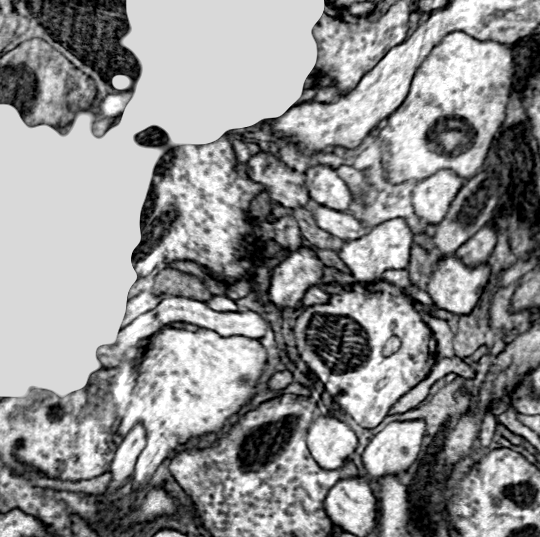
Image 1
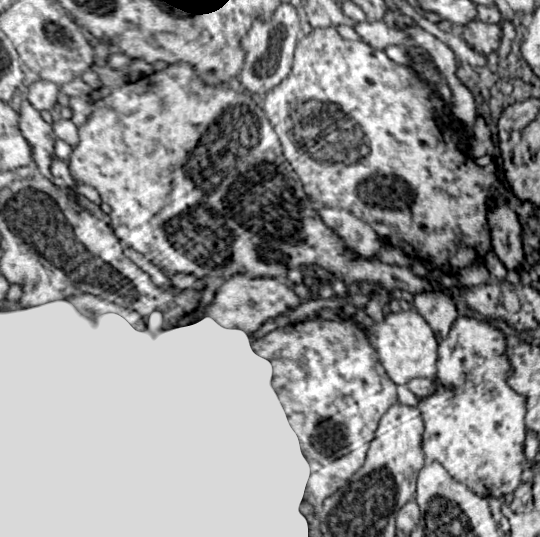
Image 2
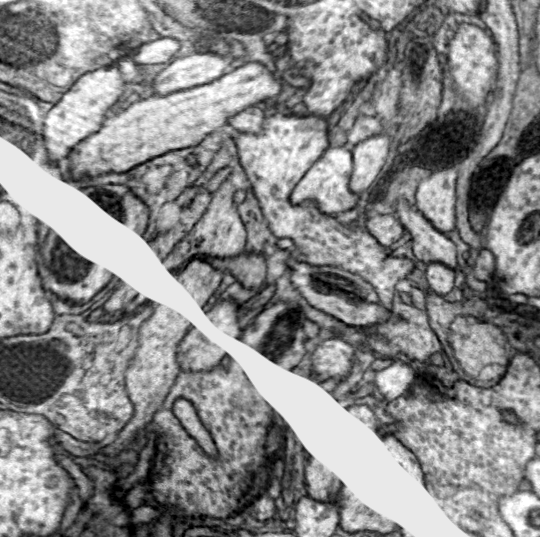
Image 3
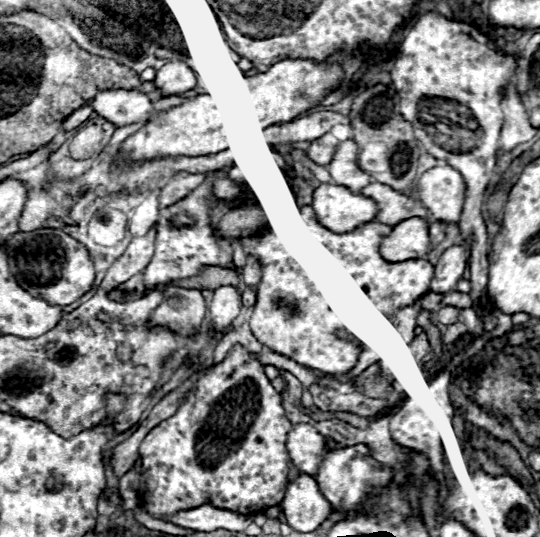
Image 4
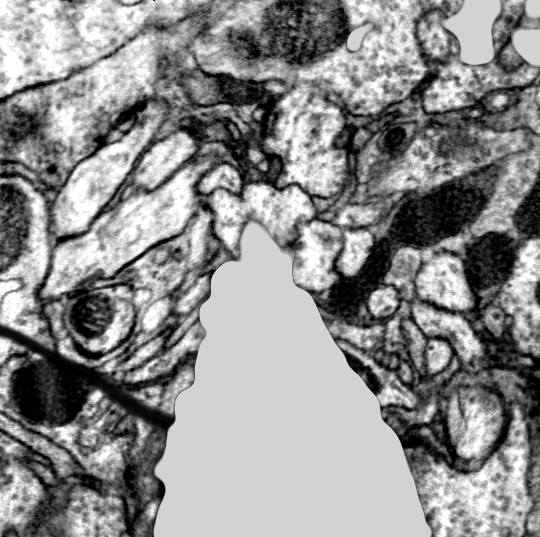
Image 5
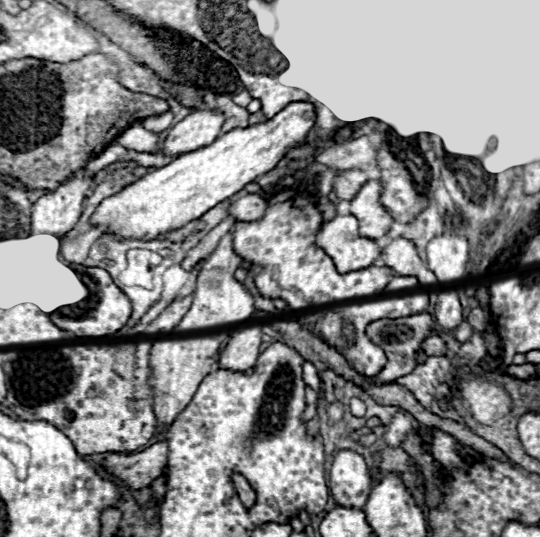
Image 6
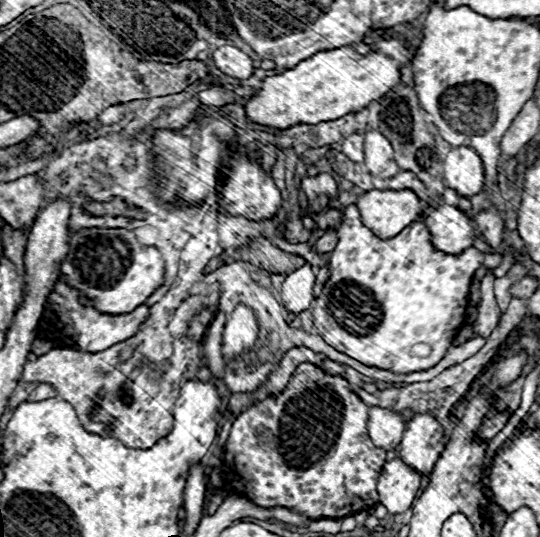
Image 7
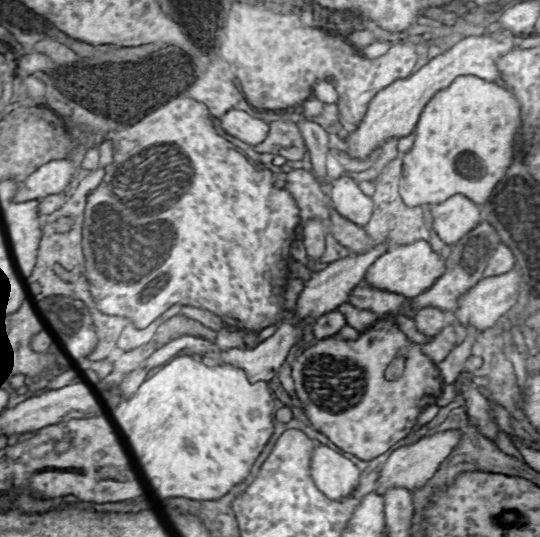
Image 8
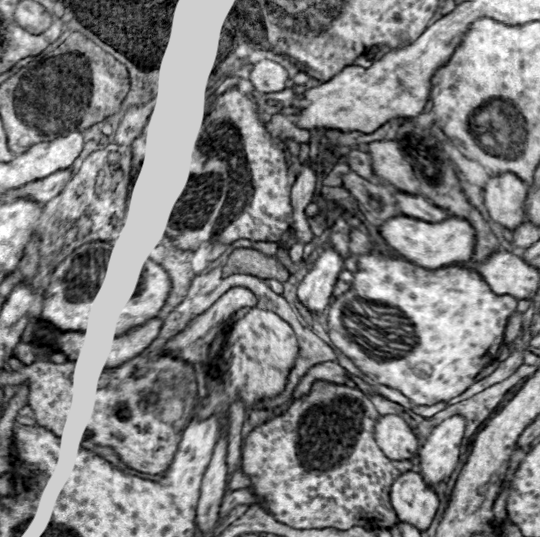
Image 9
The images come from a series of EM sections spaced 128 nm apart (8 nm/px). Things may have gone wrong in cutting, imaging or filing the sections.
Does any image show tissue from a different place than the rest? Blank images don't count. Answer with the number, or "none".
2

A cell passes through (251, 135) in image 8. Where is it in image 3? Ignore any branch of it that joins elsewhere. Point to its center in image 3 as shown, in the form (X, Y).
(192, 71)

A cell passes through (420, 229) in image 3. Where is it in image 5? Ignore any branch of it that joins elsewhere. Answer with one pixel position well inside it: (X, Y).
(435, 323)

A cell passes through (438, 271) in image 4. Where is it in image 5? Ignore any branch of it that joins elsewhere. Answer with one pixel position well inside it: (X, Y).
(438, 354)

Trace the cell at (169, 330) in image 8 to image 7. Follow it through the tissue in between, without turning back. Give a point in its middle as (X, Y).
(261, 253)

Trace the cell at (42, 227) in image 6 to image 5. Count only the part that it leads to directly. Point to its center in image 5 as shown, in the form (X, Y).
(94, 183)

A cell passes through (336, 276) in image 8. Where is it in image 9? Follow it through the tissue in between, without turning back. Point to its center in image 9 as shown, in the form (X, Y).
(315, 292)

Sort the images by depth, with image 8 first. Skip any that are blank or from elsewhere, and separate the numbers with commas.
8, 1, 9, 7, 4, 6, 3, 5

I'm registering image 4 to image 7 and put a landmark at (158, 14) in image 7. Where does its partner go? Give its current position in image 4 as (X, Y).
(120, 17)

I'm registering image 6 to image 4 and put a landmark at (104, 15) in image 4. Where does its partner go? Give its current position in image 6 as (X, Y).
(141, 47)

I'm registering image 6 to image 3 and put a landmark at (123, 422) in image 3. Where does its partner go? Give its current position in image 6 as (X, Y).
(139, 439)

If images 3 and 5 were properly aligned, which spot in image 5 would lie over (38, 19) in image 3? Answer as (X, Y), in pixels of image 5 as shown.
(41, 103)

